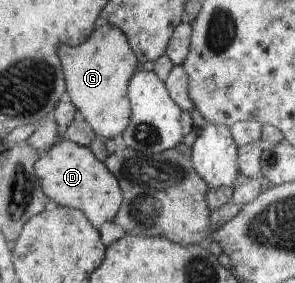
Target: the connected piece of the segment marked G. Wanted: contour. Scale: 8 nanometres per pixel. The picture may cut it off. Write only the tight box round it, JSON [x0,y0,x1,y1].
[59,23,135,140]

